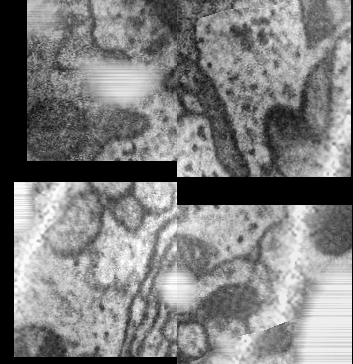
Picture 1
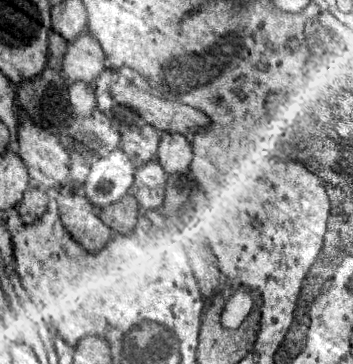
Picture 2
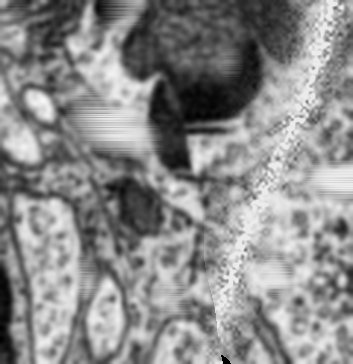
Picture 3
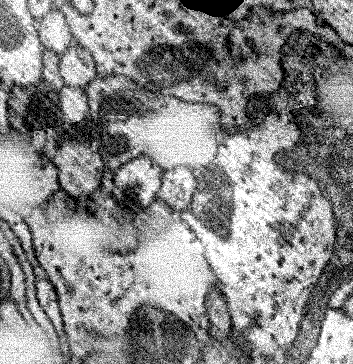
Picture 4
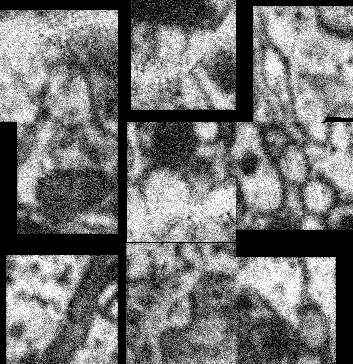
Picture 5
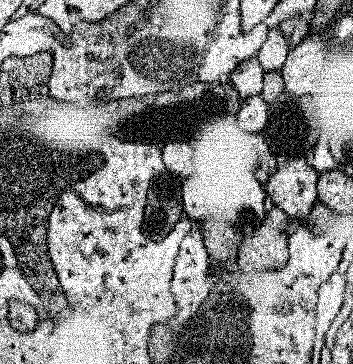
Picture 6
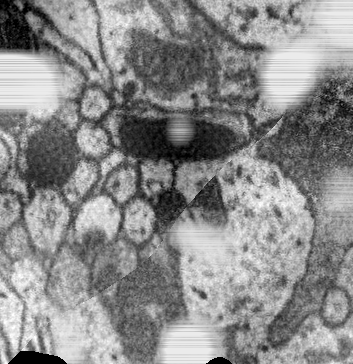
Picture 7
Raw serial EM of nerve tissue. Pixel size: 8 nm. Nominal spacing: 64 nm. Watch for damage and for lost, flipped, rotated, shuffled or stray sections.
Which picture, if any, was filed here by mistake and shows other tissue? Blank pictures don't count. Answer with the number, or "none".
3

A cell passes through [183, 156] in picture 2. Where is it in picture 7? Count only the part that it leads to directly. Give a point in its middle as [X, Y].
[157, 174]

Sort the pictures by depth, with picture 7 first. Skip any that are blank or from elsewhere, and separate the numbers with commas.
7, 6, 5, 4, 1, 2

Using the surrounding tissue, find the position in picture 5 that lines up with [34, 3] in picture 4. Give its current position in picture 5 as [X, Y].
[272, 125]

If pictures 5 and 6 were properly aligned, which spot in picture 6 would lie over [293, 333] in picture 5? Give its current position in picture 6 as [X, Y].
[179, 335]

